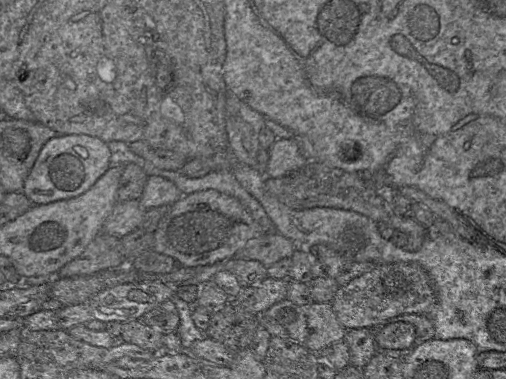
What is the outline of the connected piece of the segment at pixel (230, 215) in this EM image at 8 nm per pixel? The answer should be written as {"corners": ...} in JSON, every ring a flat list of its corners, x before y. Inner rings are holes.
{"corners":[[207,189,184,195,169,205,167,213,161,218,153,233,153,249,156,252,172,257,180,266,201,267,226,262,249,241,265,232,238,199,214,189]]}

